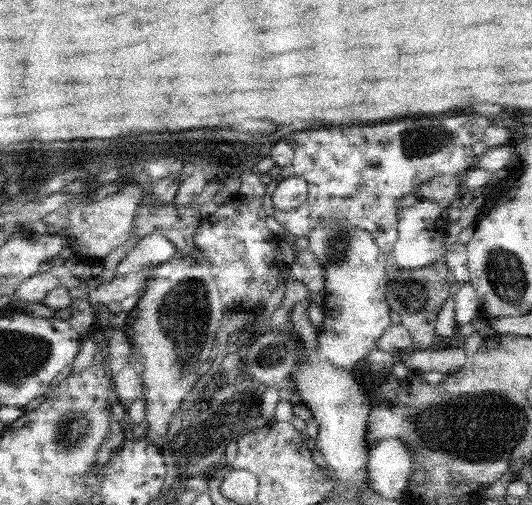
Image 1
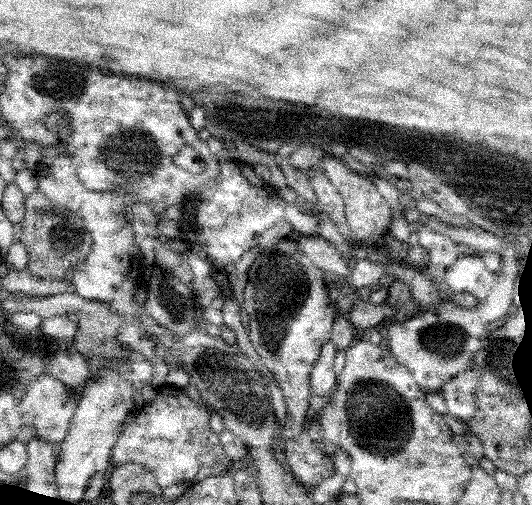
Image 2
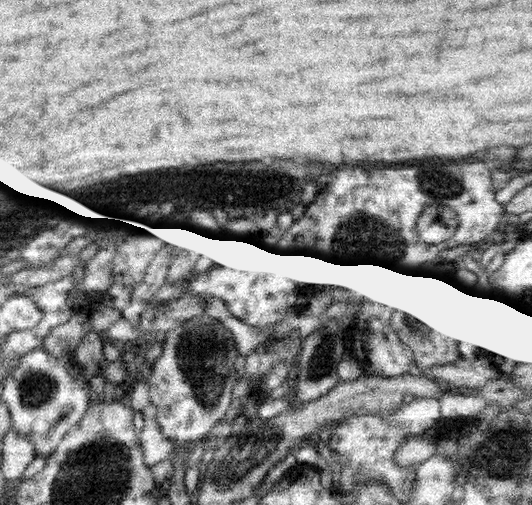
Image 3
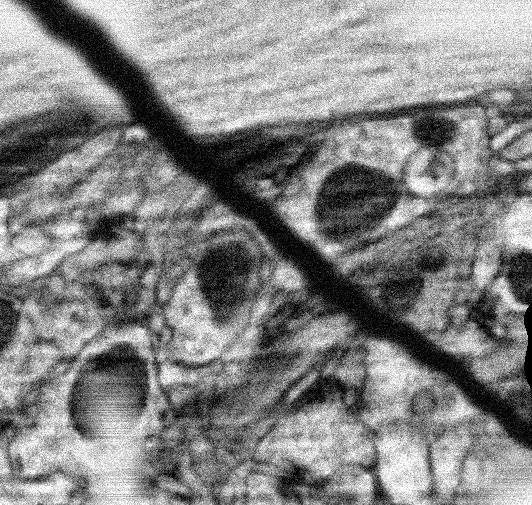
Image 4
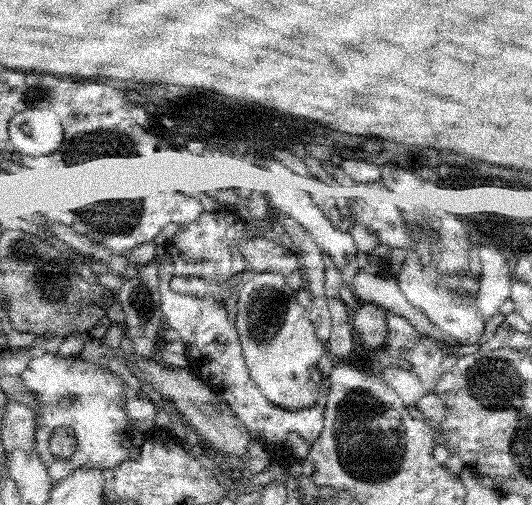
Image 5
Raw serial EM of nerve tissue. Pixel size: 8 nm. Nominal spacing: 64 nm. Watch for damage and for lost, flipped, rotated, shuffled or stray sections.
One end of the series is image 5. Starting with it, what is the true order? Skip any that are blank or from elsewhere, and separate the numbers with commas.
5, 4, 3, 2, 1

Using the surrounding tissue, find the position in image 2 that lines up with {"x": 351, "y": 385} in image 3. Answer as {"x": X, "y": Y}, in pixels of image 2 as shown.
{"x": 130, "y": 309}

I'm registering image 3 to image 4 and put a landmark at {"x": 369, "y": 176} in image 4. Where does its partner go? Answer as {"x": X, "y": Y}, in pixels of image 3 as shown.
{"x": 379, "y": 225}

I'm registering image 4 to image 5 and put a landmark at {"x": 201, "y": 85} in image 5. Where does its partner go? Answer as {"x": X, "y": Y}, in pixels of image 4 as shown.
{"x": 259, "y": 125}

